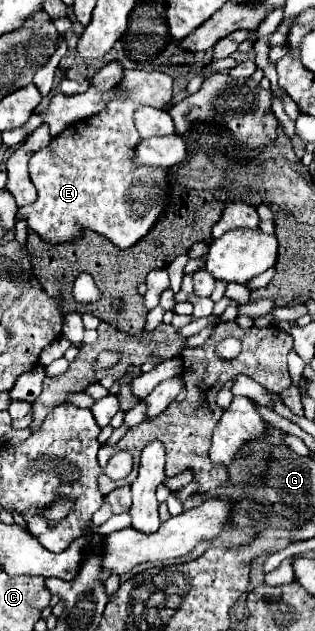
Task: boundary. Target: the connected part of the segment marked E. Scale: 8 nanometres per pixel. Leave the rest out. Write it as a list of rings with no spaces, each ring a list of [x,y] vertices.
[[[126,70],[122,86],[130,86],[130,96],[122,102],[114,98],[110,106],[102,114],[96,114],[94,118],[80,120],[74,126],[68,126],[58,138],[52,138],[52,142],[38,150],[30,158],[30,178],[38,190],[38,200],[30,206],[24,206],[18,210],[18,218],[28,220],[28,228],[38,232],[44,240],[58,244],[58,242],[70,242],[78,238],[78,234],[84,228],[90,228],[118,248],[130,248],[136,244],[160,218],[162,210],[168,204],[168,180],[166,180],[166,168],[144,168],[134,166],[132,162],[132,150],[140,140],[140,134],[134,126],[132,114],[138,106],[154,106],[164,108],[172,100],[172,78],[162,72],[144,72],[144,70]]]

